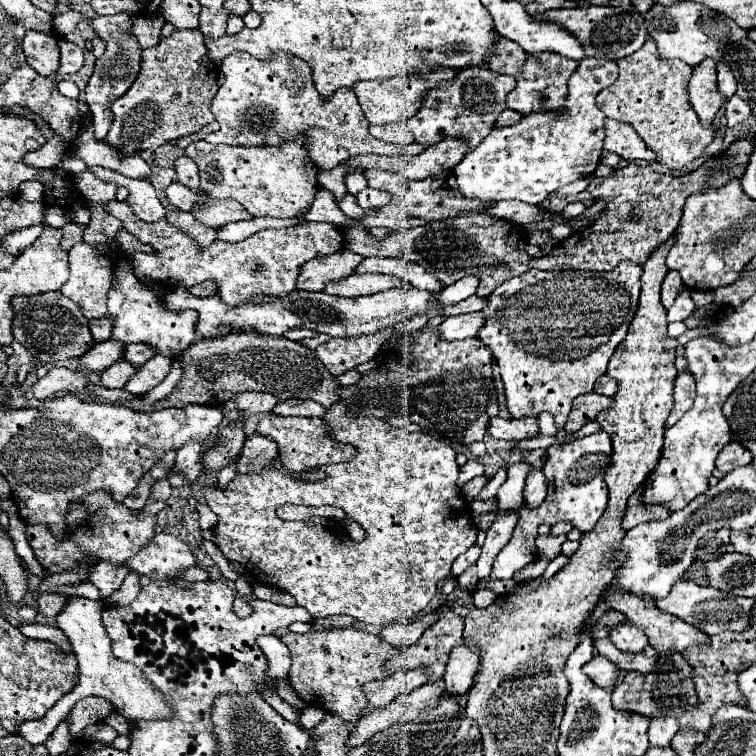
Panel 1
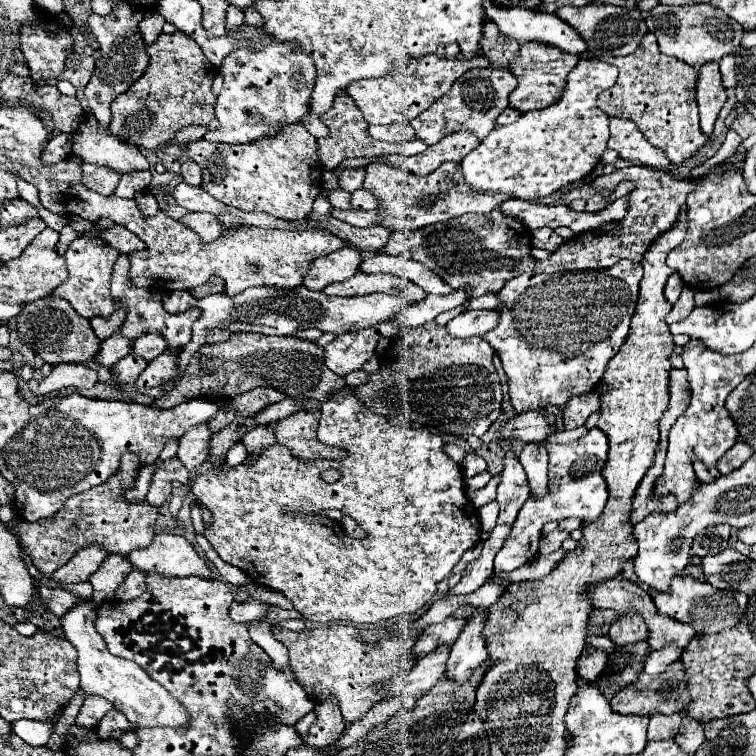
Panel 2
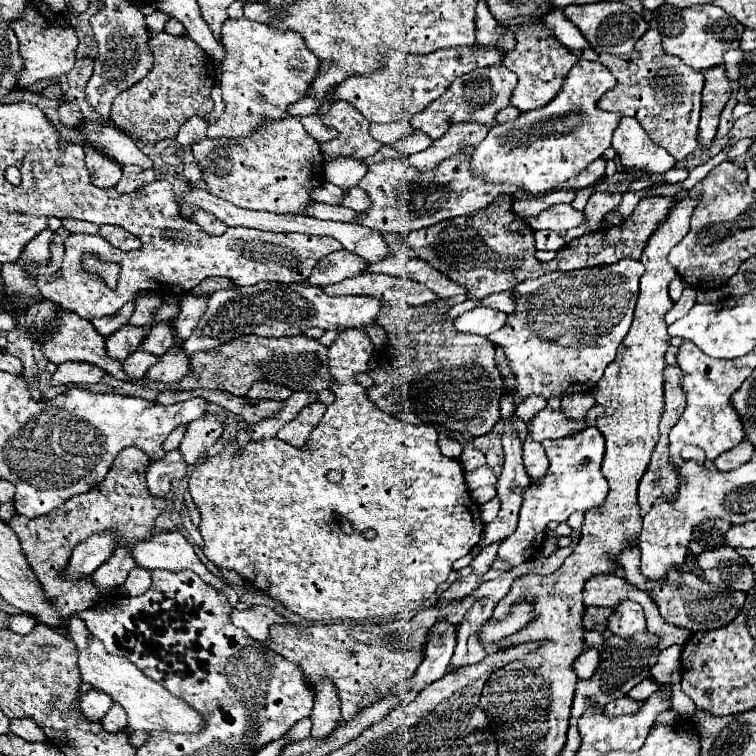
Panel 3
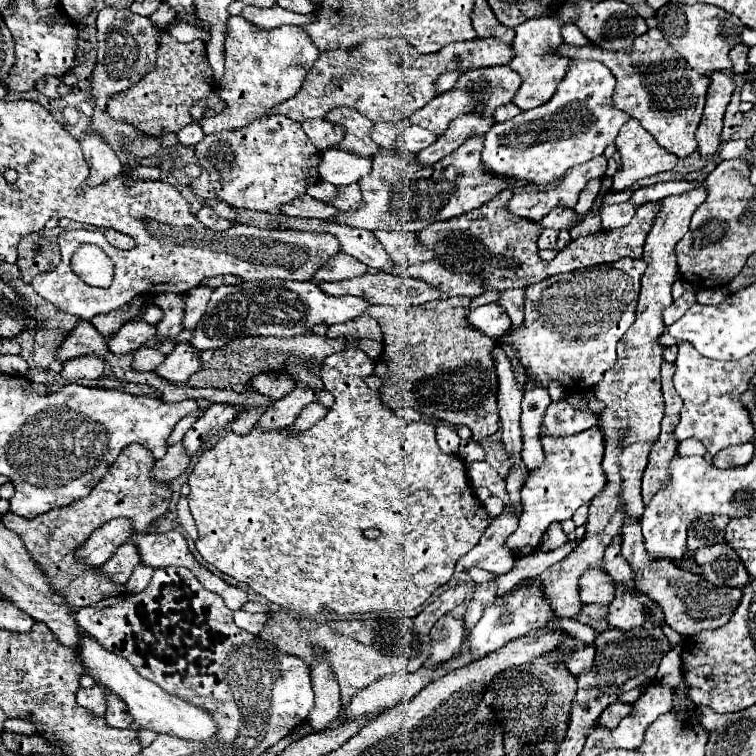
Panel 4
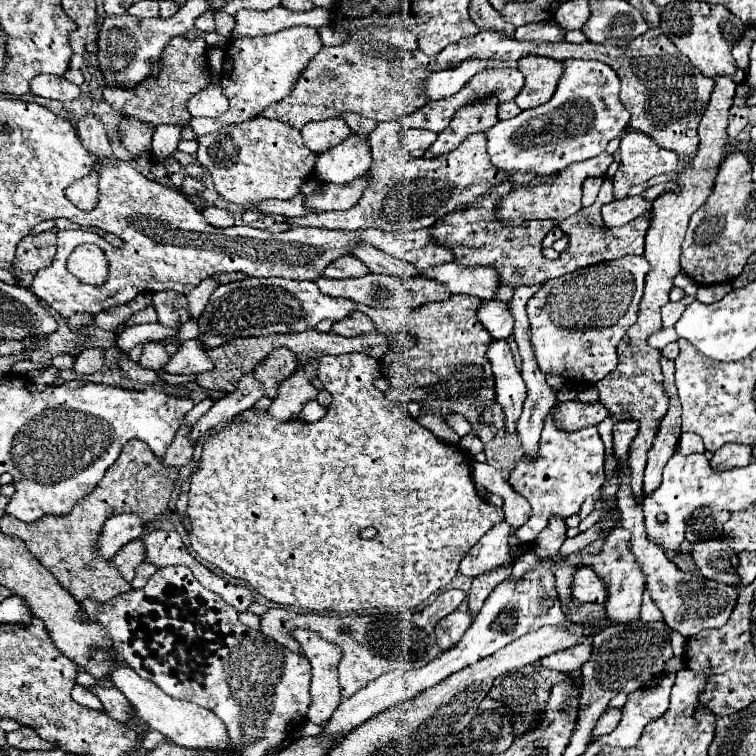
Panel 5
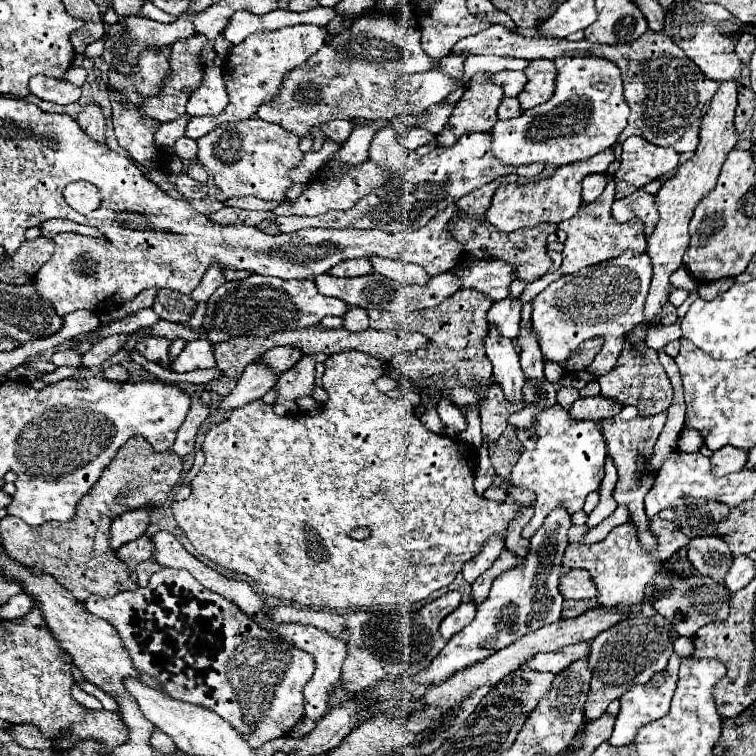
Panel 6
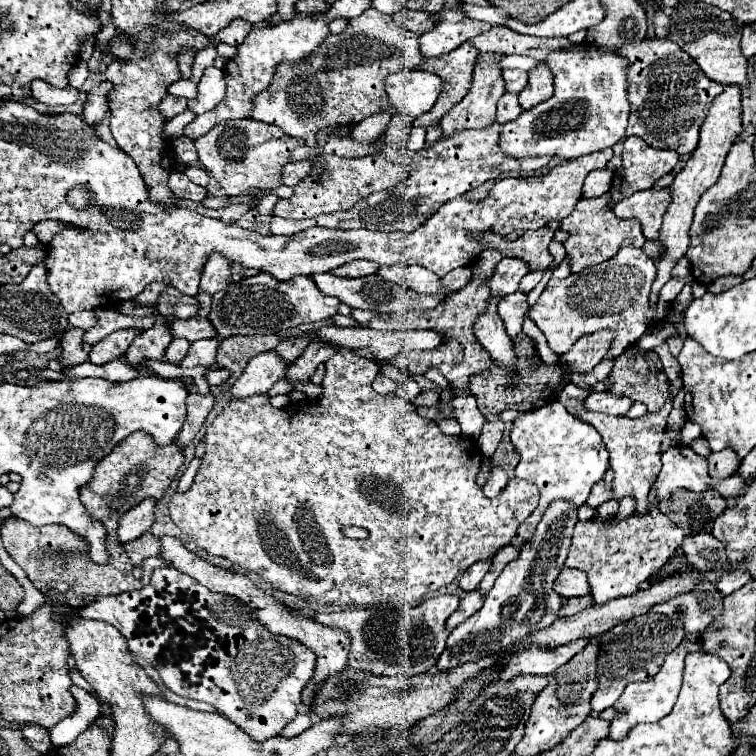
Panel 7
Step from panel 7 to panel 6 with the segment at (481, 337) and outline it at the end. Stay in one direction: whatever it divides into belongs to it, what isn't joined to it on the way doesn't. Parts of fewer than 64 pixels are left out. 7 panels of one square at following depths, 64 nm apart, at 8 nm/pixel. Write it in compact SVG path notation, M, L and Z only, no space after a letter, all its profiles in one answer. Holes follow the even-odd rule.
M490 328L484 340L486 356L494 364L494 374L498 378L498 384L504 390L506 400L520 402L522 400L522 386L526 382L526 376L520 368L520 358L514 346L514 340L500 336L496 328Z

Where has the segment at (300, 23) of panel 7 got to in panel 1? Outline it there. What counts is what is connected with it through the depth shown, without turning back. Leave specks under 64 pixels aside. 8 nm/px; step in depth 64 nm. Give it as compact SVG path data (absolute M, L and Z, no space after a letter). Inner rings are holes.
M234 52L224 58L220 70L226 80L212 102L212 114L220 130L204 136L210 144L280 146L292 136L304 134L308 138L310 158L322 170L330 170L358 154L406 154L406 148L396 148L370 136L370 124L352 88L340 88L334 92L332 102L324 102L312 84L312 70L292 54L278 52L270 60L258 60L248 52Z

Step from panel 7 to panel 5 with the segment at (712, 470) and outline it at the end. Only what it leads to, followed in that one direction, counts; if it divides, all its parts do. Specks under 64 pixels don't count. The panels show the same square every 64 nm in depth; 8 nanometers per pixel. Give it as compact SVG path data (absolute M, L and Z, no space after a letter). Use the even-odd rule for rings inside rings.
M726 444L720 450L714 452L710 464L716 470L728 470L728 468L742 468L752 462L752 446L744 444Z

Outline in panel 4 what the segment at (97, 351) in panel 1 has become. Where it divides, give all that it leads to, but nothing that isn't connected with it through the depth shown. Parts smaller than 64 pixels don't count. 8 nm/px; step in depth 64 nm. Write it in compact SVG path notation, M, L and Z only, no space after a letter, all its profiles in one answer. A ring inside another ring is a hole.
M132 320L124 324L108 342L108 348L112 354L126 354L136 352L146 342L152 342L156 338L156 326L146 324L142 320Z

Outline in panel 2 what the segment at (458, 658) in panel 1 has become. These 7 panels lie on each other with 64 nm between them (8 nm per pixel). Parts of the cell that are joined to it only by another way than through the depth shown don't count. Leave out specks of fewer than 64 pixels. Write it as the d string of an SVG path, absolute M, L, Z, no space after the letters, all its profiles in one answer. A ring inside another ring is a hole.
M476 608L472 616L466 620L460 636L452 644L450 658L446 664L446 678L464 682L472 676L472 670L488 658L484 636L482 636L486 616L488 616L488 608Z

